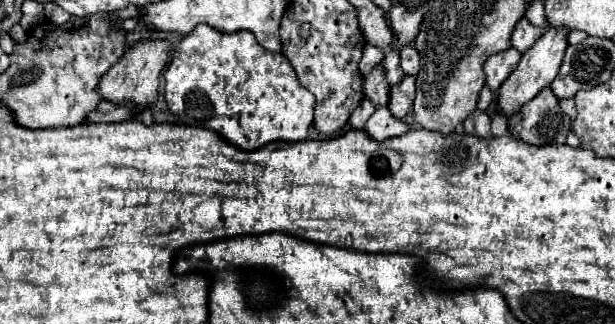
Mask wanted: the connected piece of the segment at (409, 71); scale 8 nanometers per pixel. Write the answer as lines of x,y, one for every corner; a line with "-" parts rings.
404,47
400,51
400,67
406,75
416,75
418,73
418,51
414,47

